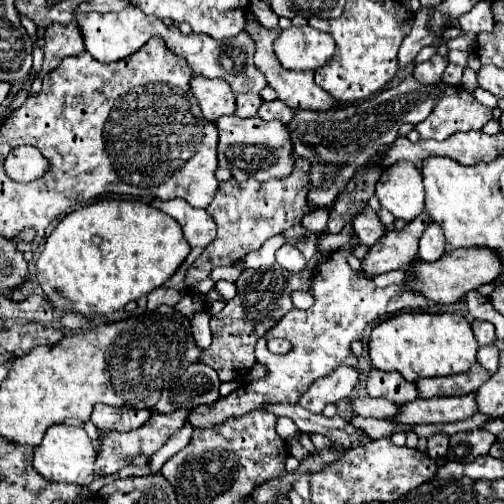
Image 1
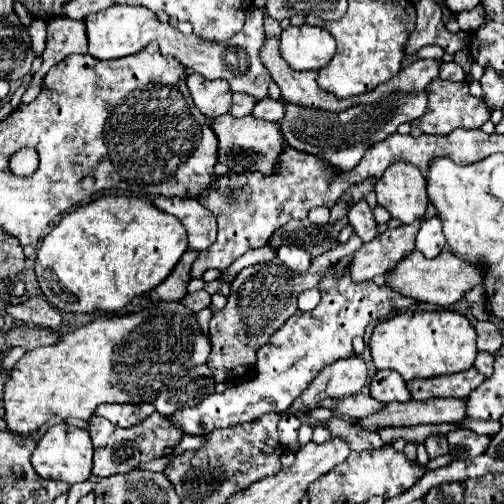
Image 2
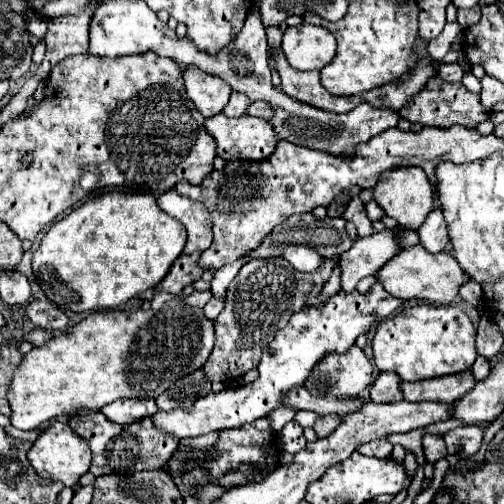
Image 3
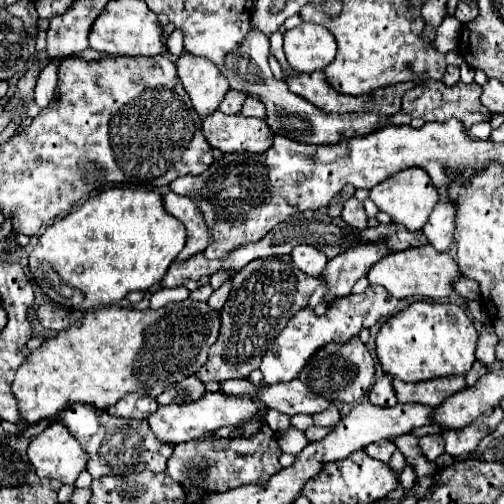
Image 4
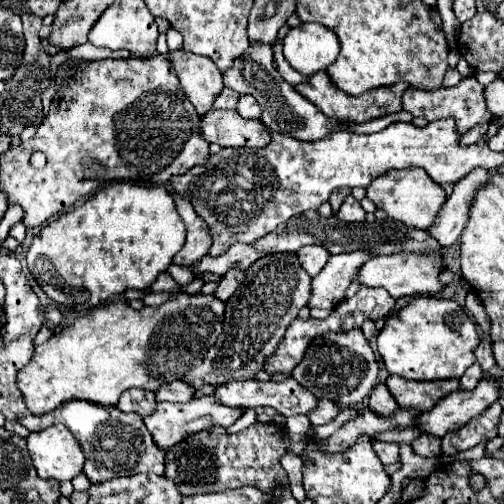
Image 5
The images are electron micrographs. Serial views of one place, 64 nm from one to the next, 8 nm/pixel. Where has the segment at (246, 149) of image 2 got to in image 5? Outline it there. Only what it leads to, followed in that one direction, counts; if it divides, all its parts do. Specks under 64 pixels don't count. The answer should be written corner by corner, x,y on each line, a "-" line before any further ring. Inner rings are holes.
210,110
200,120
200,134
208,142
232,148
262,148
270,140
260,120
246,120
236,110

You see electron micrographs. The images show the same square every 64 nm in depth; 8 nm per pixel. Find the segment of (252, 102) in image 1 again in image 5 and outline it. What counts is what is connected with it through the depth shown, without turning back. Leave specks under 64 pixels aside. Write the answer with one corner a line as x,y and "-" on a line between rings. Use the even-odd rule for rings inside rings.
224,88
216,100
214,100
214,108
222,108
222,110
234,110
236,108
236,100
238,100
238,94
232,90
232,88

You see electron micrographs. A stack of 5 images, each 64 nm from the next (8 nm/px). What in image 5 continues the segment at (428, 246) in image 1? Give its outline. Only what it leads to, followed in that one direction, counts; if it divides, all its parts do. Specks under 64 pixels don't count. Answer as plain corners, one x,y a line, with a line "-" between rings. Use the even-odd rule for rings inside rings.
474,168
472,172
468,172
464,178
460,178
454,184
452,194
448,196
444,208
440,210
438,222
428,230
442,246
452,246
460,238
470,218
472,200
478,188
484,188
484,184
488,182
490,182
488,170

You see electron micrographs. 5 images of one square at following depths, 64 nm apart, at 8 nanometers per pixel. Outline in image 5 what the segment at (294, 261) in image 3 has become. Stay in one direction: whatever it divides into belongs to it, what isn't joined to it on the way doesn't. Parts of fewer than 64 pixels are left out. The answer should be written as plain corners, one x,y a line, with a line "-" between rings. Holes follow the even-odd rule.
310,244
298,250
298,260
310,276
316,276
330,260
330,252
322,244

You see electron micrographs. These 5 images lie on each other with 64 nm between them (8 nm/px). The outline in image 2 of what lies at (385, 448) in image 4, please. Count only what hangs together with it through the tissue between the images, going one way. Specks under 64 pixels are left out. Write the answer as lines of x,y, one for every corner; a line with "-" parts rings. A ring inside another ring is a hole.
332,416
328,424
332,428
332,434
338,434
344,440
348,440
350,450
356,450
356,452
372,452
372,450
384,448
384,442
382,442
382,438
378,434
364,432
362,428
352,426
352,422
348,422
348,420
342,420
342,418

